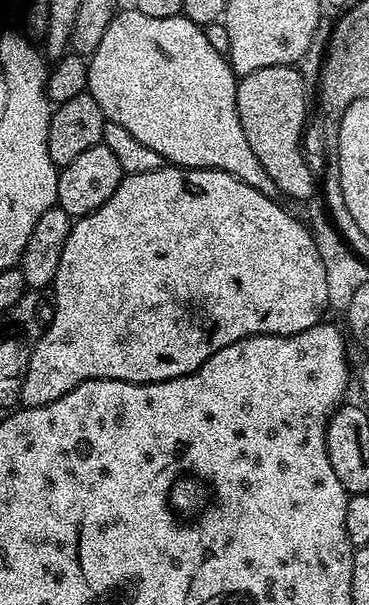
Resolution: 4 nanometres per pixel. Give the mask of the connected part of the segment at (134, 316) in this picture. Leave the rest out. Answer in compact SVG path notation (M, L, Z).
M165 166L153 172L147 172L146 174L125 175L124 179L120 181L118 190L114 190L114 194L110 194L108 201L102 206L98 206L98 210L94 210L88 216L79 217L79 219L73 223L70 234L66 238L66 246L62 246L62 262L58 262L58 274L56 275L54 285L56 305L52 308L52 321L49 322L48 329L46 329L45 332L43 329L43 331L39 333L36 344L32 347L30 366L26 370L26 378L22 382L19 403L26 408L46 406L50 402L54 402L58 398L70 394L70 390L74 390L79 384L87 380L121 380L122 382L130 382L131 384L153 384L154 382L162 382L163 380L173 380L179 376L197 372L202 366L202 362L206 362L206 358L218 354L218 350L222 350L242 338L250 338L251 336L293 336L294 334L302 334L302 330L310 330L310 326L321 323L323 316L320 315L323 314L324 310L326 311L329 305L326 292L326 270L323 269L322 258L320 258L318 254L318 247L315 246L315 240L311 232L309 232L308 224L304 222L299 224L282 205L276 203L280 202L277 202L271 196L254 190L254 186L246 186L246 182L242 182L230 174L219 172L213 168Z

